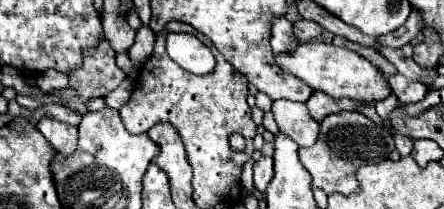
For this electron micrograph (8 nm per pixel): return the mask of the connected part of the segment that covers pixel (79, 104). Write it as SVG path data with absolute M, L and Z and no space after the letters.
M101 40L97 46L83 48L81 54L83 54L81 66L75 68L75 70L69 74L69 88L77 92L75 98L67 100L67 98L61 98L61 96L55 96L55 94L43 94L43 96L21 96L21 94L19 94L19 96L17 96L17 102L19 102L21 106L25 106L25 108L31 108L31 110L43 108L43 106L47 106L47 104L63 104L63 106L67 106L67 108L79 112L81 116L87 114L87 112L89 112L89 110L87 110L87 102L93 100L93 98L107 96L111 90L115 90L115 88L125 80L125 74L123 74L123 70L117 68L117 64L115 64L115 52L111 50L111 46L109 46L107 40Z

